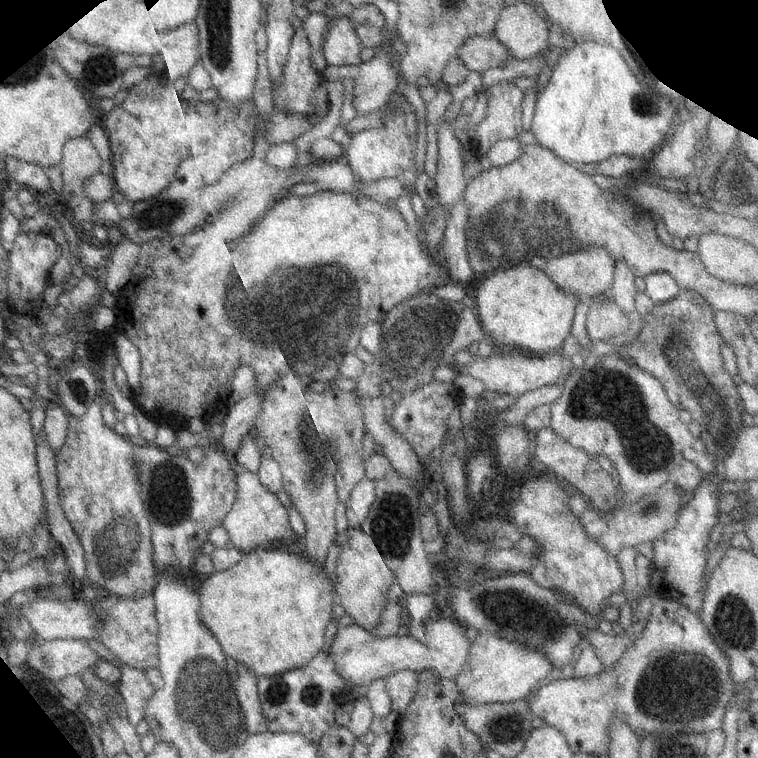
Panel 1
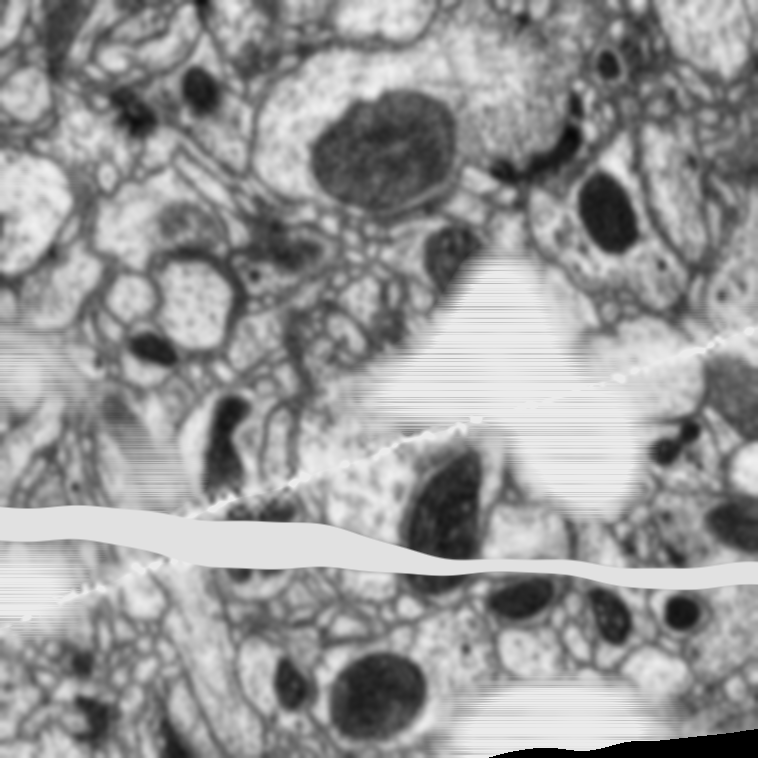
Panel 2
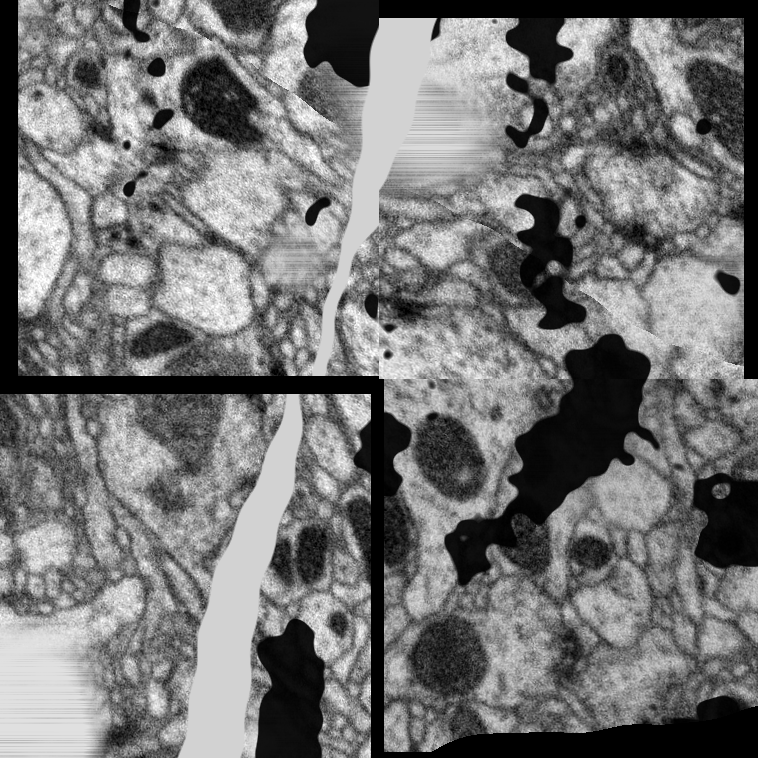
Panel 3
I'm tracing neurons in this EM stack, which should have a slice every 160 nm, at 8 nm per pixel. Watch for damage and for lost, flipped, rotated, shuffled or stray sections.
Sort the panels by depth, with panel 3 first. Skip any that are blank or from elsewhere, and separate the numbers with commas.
3, 2, 1

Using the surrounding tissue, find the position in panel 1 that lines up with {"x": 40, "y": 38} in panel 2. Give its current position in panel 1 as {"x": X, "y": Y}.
{"x": 466, "y": 9}

